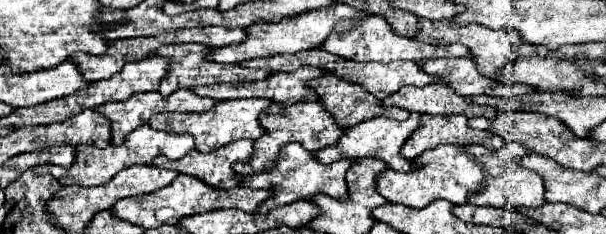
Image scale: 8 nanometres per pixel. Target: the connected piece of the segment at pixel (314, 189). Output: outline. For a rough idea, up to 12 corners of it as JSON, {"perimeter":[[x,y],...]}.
{"perimeter":[[299,144],[239,186],[275,190],[255,214],[313,194],[347,198],[353,160],[321,164]]}

